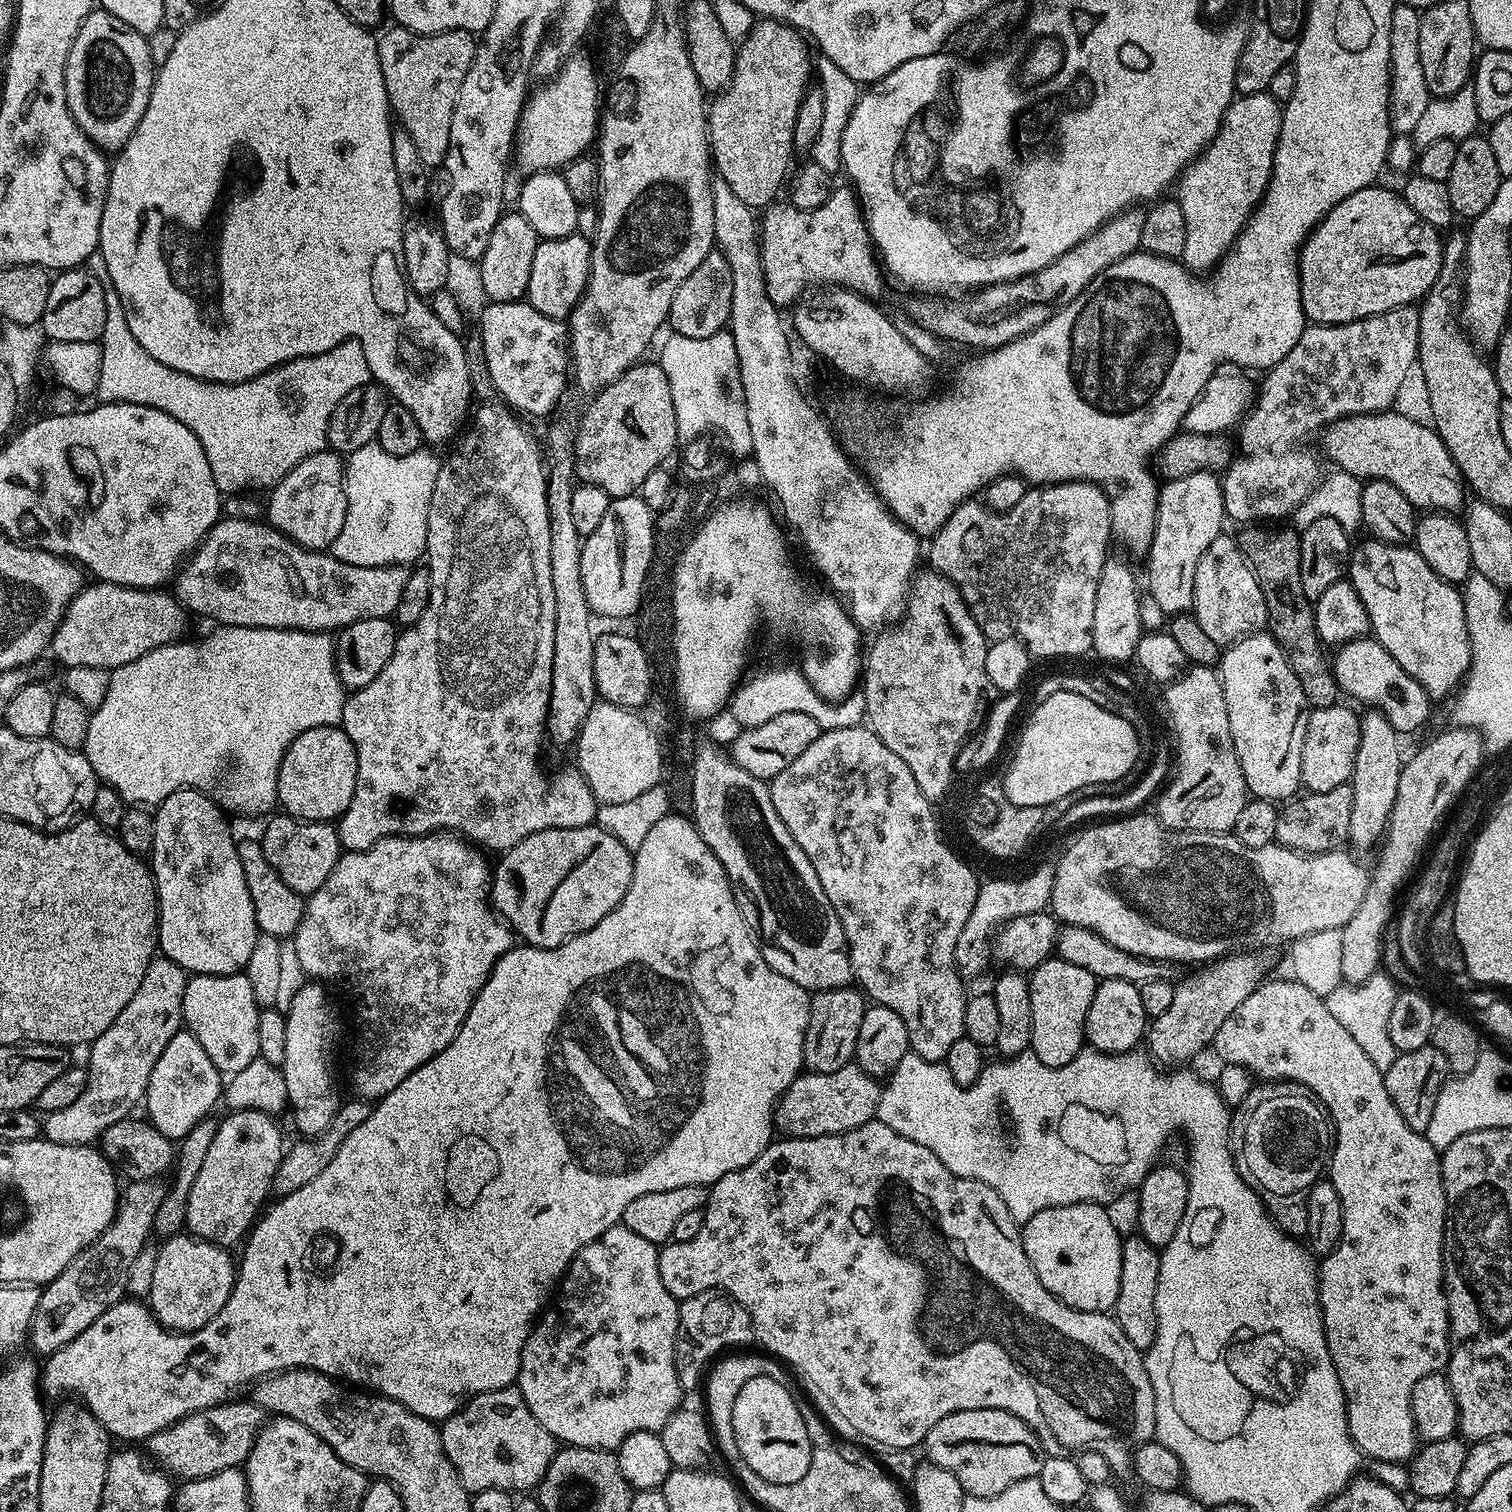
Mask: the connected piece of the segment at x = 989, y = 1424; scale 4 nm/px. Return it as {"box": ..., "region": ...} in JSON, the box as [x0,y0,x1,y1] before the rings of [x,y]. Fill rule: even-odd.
{"box":[922,1410,1046,1496],"region":[[[962,1410],[950,1414],[926,1434],[922,1451],[931,1463],[950,1470],[970,1496],[1002,1494],[1002,1490],[1014,1486],[1014,1482],[1039,1477],[1046,1459],[1034,1430],[1006,1410]]]}

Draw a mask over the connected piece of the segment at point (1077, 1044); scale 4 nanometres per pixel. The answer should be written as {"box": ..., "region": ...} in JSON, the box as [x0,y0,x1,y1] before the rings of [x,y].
{"box":[1028,958,1097,1066],"region":[[[1059,958],[1043,960],[1037,968],[1031,969],[1028,985],[1034,1026],[1030,1051],[1046,1066],[1066,1066],[1085,1047],[1084,1023],[1090,1002],[1094,1002],[1097,983],[1090,970],[1082,970],[1082,966]]]}

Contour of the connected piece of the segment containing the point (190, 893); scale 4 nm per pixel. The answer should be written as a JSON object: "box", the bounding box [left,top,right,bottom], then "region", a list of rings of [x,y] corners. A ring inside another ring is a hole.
{"box":[150,788,258,976],"region":[[[179,788],[166,797],[154,812],[150,867],[156,879],[158,948],[163,959],[172,960],[185,972],[198,976],[225,976],[243,972],[250,962],[258,935],[254,902],[250,898],[250,890],[246,890],[246,874],[236,849],[238,840],[232,837],[223,815],[225,813],[220,805],[200,788]]]}

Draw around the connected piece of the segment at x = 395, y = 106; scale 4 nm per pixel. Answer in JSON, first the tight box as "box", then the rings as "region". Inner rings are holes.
{"box":[376,26,477,170],"region":[[[392,26],[376,45],[376,58],[382,66],[382,78],[386,82],[389,109],[398,121],[399,127],[410,134],[422,162],[429,170],[436,170],[443,165],[450,146],[450,118],[454,118],[454,102],[458,98],[458,86],[466,78],[472,59],[476,53],[477,41],[470,32],[436,32],[433,36],[422,36],[409,28]]]}

